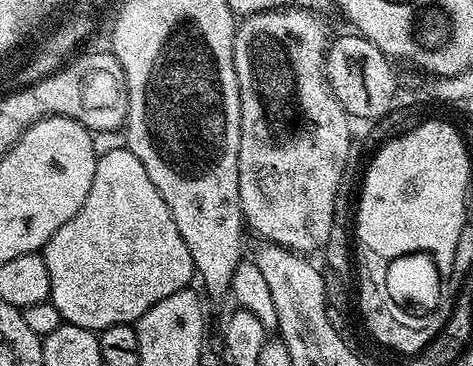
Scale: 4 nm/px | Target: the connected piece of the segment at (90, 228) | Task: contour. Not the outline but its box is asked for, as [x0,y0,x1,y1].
[44,150,194,332]

